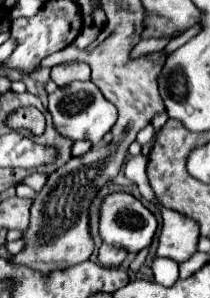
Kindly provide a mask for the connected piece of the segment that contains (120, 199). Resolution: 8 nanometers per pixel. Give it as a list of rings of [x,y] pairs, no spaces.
[[[112,193],[102,201],[102,207],[100,207],[100,237],[102,237],[104,243],[138,253],[138,251],[152,245],[156,229],[158,229],[156,217],[142,205],[140,199],[136,199],[128,193]]]

